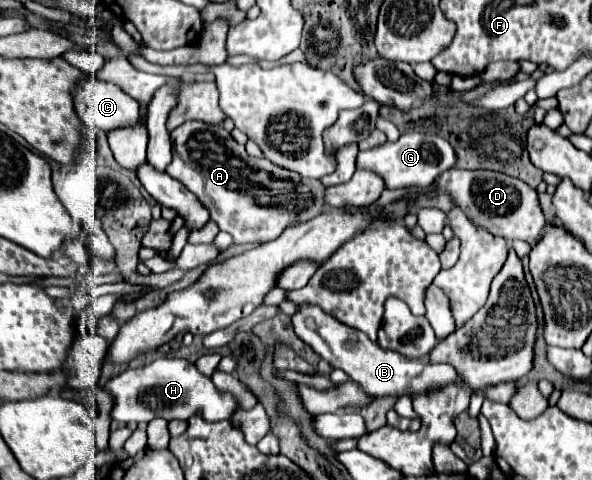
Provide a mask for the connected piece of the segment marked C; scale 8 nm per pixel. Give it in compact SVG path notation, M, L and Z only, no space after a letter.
M88 78L74 90L74 108L90 128L102 132L118 128L134 128L140 124L140 104L124 94L118 86Z

